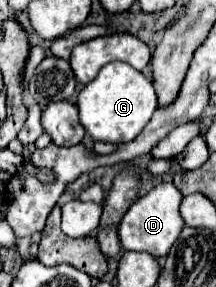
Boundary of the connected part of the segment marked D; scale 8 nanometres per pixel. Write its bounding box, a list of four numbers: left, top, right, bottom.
[120,182,184,258]

